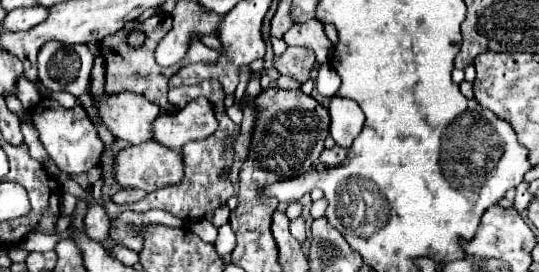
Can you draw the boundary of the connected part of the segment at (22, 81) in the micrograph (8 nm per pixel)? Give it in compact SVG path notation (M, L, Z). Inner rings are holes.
M21 75L17 81L17 97L25 109L30 109L41 101L36 87L24 75Z

